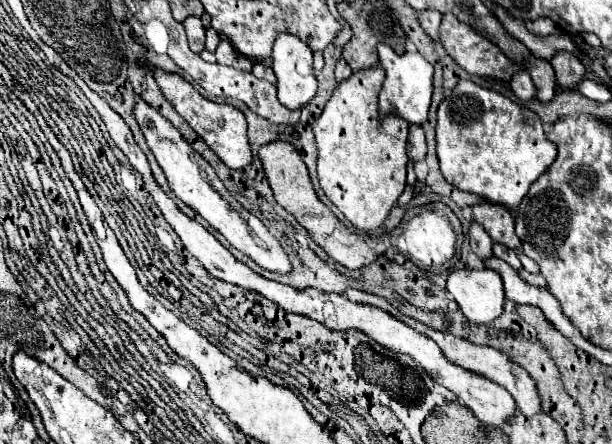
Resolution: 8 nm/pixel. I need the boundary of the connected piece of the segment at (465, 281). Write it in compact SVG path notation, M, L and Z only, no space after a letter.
M490 268L452 270L448 276L448 292L454 296L460 310L470 322L490 324L502 314L502 280Z

